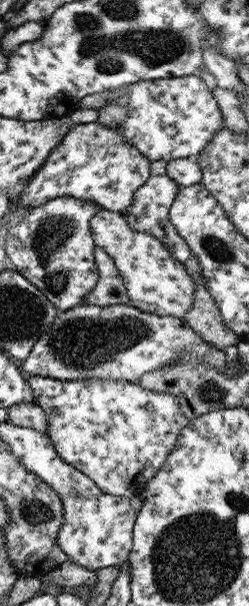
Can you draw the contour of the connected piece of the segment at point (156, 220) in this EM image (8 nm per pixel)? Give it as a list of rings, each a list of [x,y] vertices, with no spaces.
[[[151,174],[146,183],[134,193],[134,201],[132,201],[124,216],[134,232],[146,232],[154,236],[154,238],[158,238],[170,250],[170,254],[176,260],[184,262],[193,255],[192,250],[190,250],[190,246],[188,246],[186,240],[178,234],[178,231],[169,220],[169,211],[173,206],[179,187],[167,174]]]

